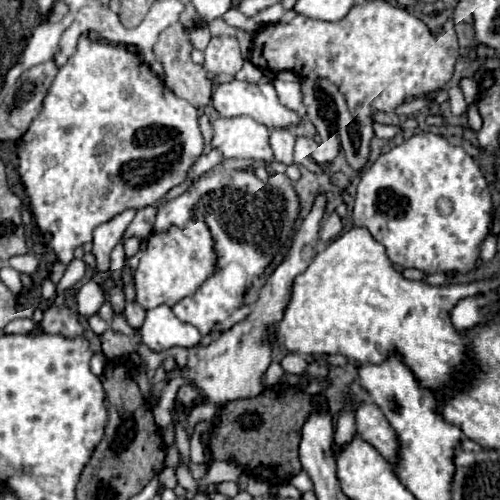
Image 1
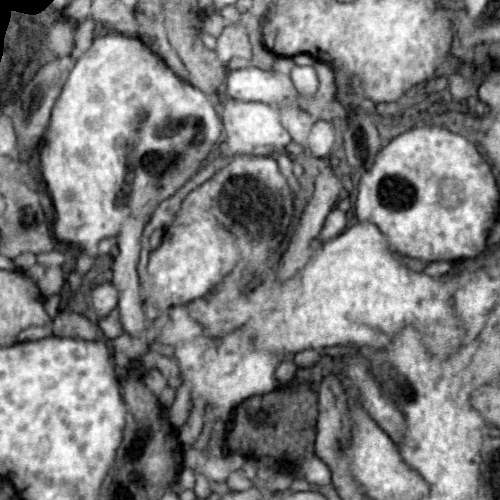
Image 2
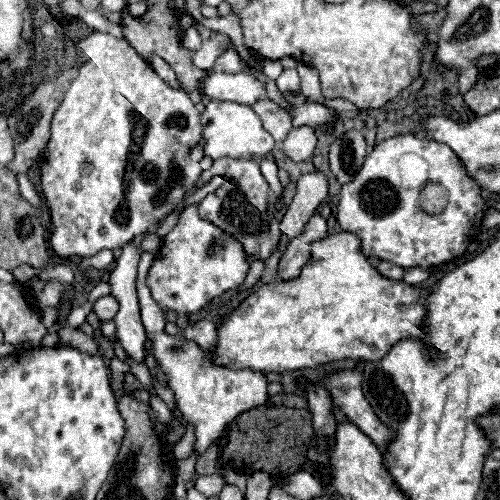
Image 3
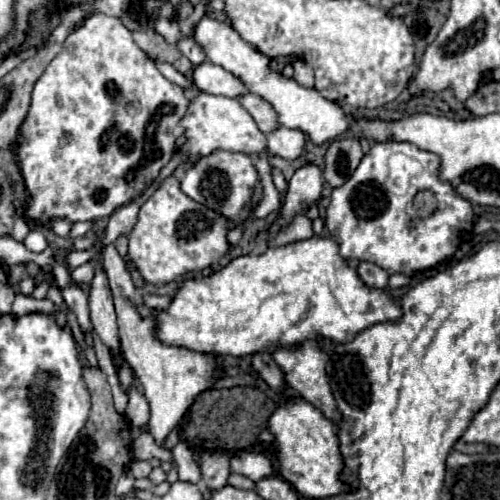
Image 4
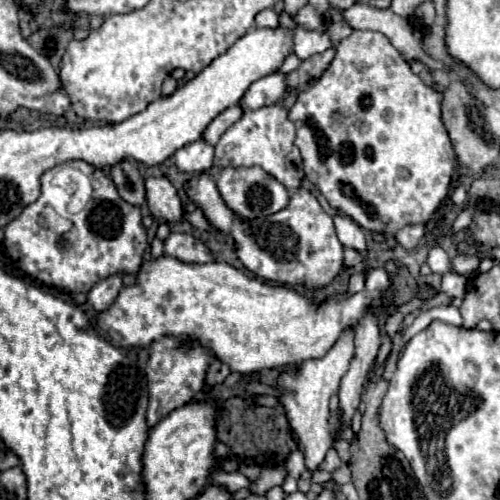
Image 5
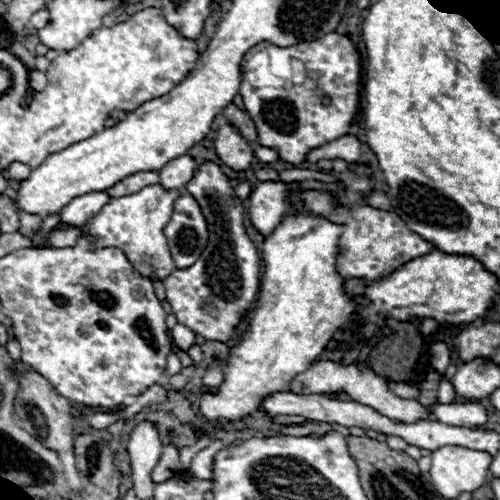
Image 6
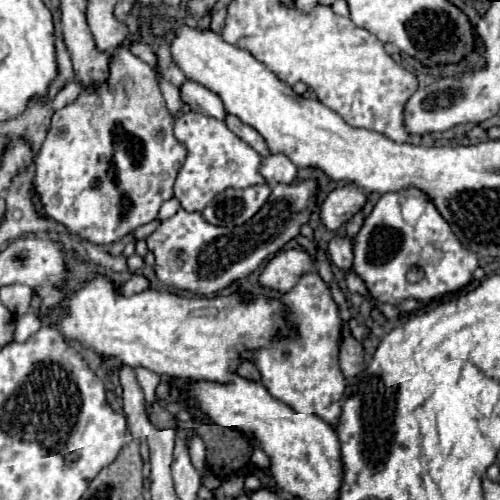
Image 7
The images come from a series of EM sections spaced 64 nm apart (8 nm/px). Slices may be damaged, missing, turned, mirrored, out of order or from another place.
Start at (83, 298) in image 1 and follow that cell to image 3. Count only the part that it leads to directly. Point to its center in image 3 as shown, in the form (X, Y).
(107, 307)

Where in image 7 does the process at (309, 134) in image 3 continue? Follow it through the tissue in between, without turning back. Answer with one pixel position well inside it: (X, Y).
(276, 168)

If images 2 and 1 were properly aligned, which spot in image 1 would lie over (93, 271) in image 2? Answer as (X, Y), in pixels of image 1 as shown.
(67, 277)

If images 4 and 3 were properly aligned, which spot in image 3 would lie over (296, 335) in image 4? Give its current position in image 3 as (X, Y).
(329, 350)

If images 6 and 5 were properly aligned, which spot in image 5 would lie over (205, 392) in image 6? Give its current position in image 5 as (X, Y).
(385, 275)

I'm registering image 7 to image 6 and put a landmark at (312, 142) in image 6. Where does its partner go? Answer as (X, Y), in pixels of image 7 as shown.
(370, 281)

